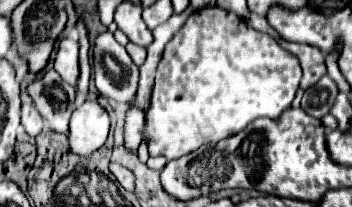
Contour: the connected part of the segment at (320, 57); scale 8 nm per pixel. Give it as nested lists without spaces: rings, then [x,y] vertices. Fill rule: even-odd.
[[[279,40],[279,44],[285,46],[291,54],[295,54],[299,58],[301,68],[303,68],[303,80],[301,80],[303,90],[317,84],[317,80],[327,74],[325,54],[319,48],[305,46],[305,44],[293,44],[293,42],[287,42],[287,40]]]

